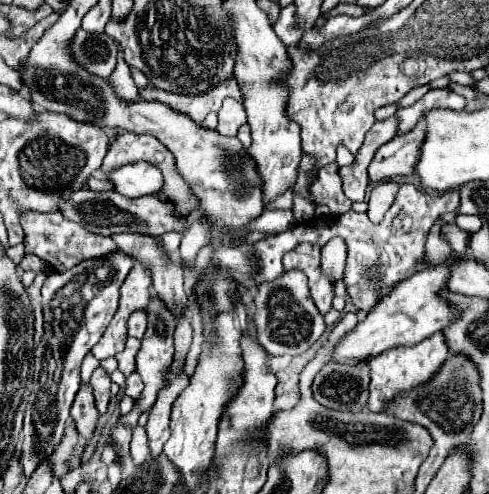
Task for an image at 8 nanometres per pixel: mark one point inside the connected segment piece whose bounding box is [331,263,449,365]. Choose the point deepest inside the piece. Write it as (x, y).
(412, 311)

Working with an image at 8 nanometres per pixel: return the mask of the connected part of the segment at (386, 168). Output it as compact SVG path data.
M421 121L407 133L395 135L385 143L373 157L369 165L369 181L381 183L385 179L403 177L413 173L413 161L417 161L417 149L421 147L421 137L425 135L425 125Z

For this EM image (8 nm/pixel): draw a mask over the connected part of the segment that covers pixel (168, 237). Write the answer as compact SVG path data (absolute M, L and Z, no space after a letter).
M177 231L165 233L165 235L161 237L161 243L165 245L165 249L169 249L169 253L173 253L173 257L179 257L179 245L181 245L181 237L183 237L183 233L177 233Z

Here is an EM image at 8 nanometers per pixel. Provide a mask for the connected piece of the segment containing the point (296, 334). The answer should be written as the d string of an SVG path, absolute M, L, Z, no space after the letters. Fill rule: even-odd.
M301 269L283 271L275 281L259 285L253 325L257 331L257 343L269 355L301 355L325 333L325 321L309 295L307 277Z

